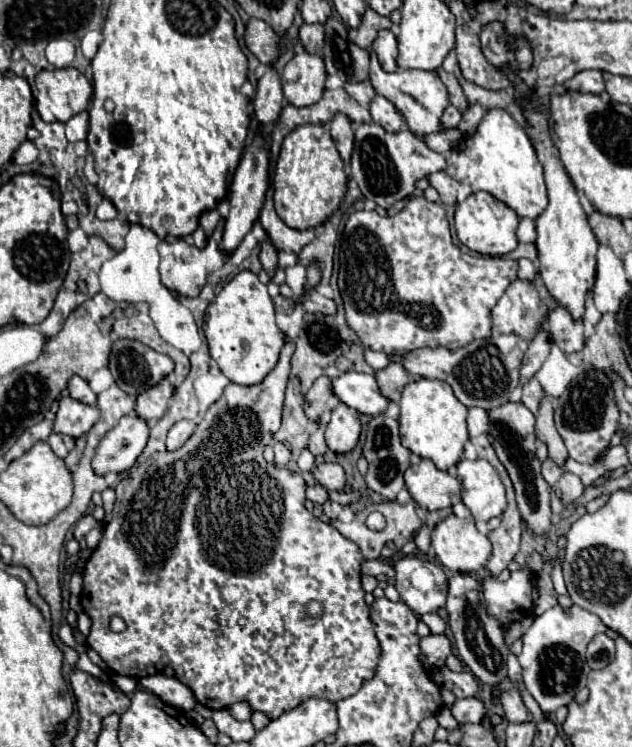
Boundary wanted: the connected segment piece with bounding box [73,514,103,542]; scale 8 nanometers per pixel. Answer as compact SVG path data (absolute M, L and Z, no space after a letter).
M87 514L87 516L83 516L79 522L77 522L77 526L75 526L75 530L73 530L73 536L75 536L75 540L77 542L81 542L95 526L103 526L103 522L97 522L91 514Z

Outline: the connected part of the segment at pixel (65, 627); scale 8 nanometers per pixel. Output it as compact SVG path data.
M63 623L58 633L59 638L66 645L74 648L79 654L86 653L86 648L83 648L82 645L76 643L72 629L67 623Z

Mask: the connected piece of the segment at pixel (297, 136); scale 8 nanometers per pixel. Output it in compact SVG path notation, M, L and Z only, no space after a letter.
M321 124L297 126L285 138L275 166L275 210L289 228L315 228L323 224L339 208L347 192L347 180L349 176L345 174L343 160L335 148L329 130Z

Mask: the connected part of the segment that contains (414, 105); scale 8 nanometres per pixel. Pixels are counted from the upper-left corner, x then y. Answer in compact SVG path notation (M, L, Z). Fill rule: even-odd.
M373 48L369 50L369 54L371 54L371 72L369 72L369 76L371 76L371 84L373 84L375 92L379 96L385 96L389 102L393 102L397 106L397 110L403 112L405 122L411 128L411 132L415 132L419 138L425 136L425 134L441 132L443 128L439 124L439 118L441 118L445 106L449 104L449 94L447 94L447 88L441 82L439 74L435 70L433 72L423 72L423 70L397 70L397 72L389 74L389 72L385 72L379 66Z

